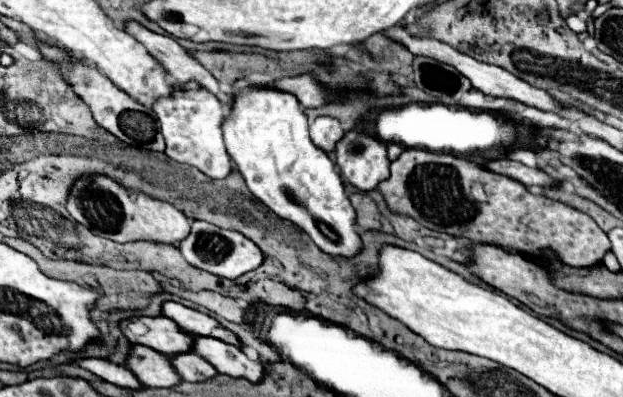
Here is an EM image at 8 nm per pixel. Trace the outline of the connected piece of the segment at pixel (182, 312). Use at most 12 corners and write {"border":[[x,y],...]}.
{"border":[[164,301],[162,313],[190,335],[238,345],[232,331],[210,315]]}

